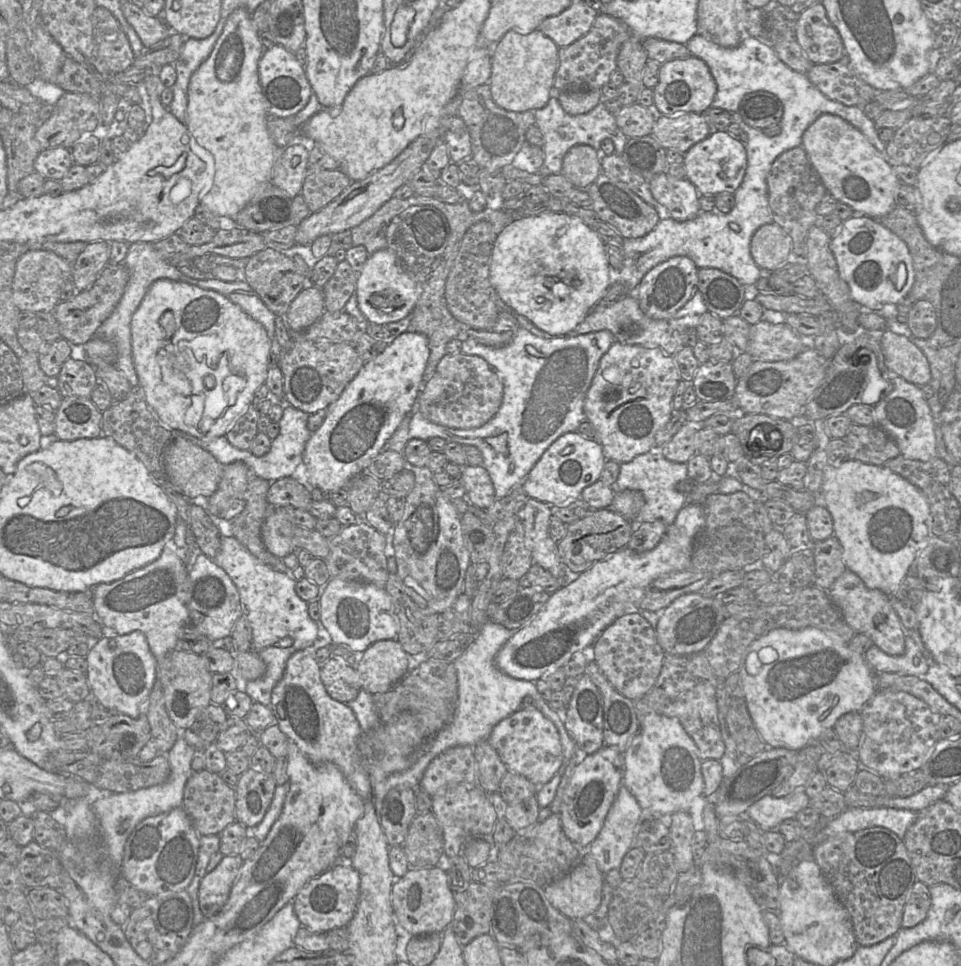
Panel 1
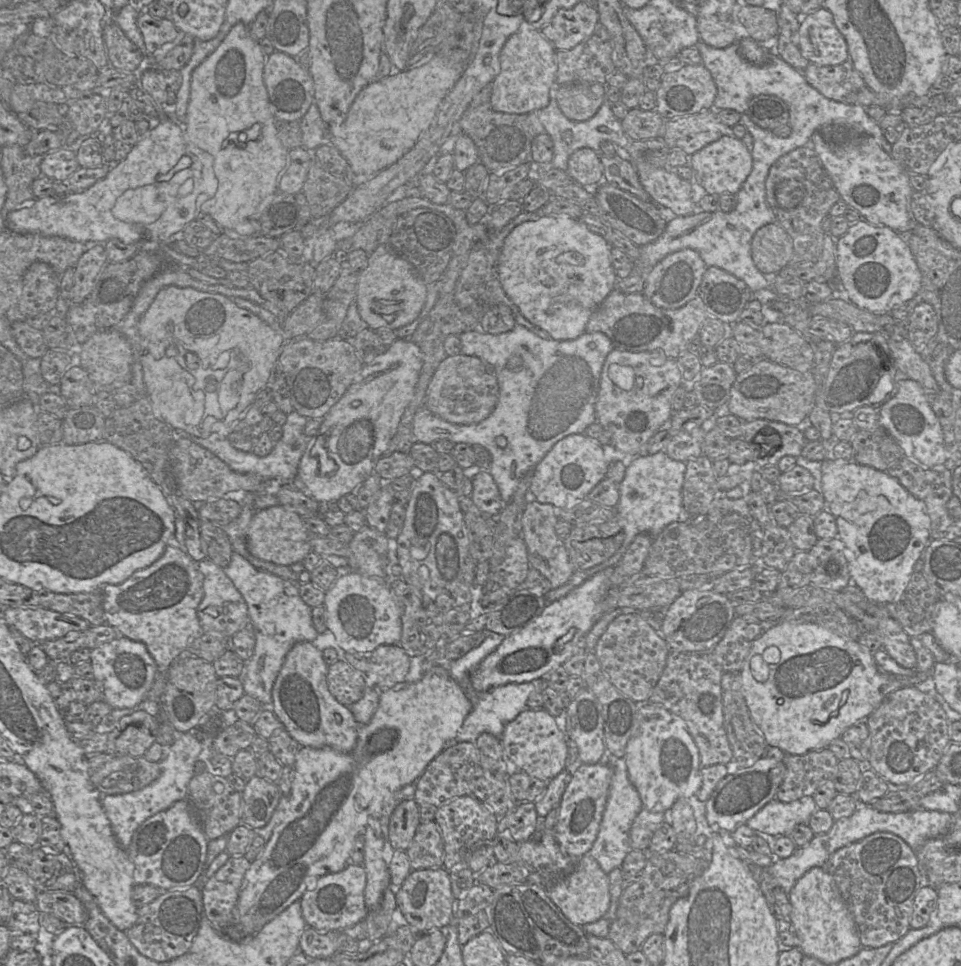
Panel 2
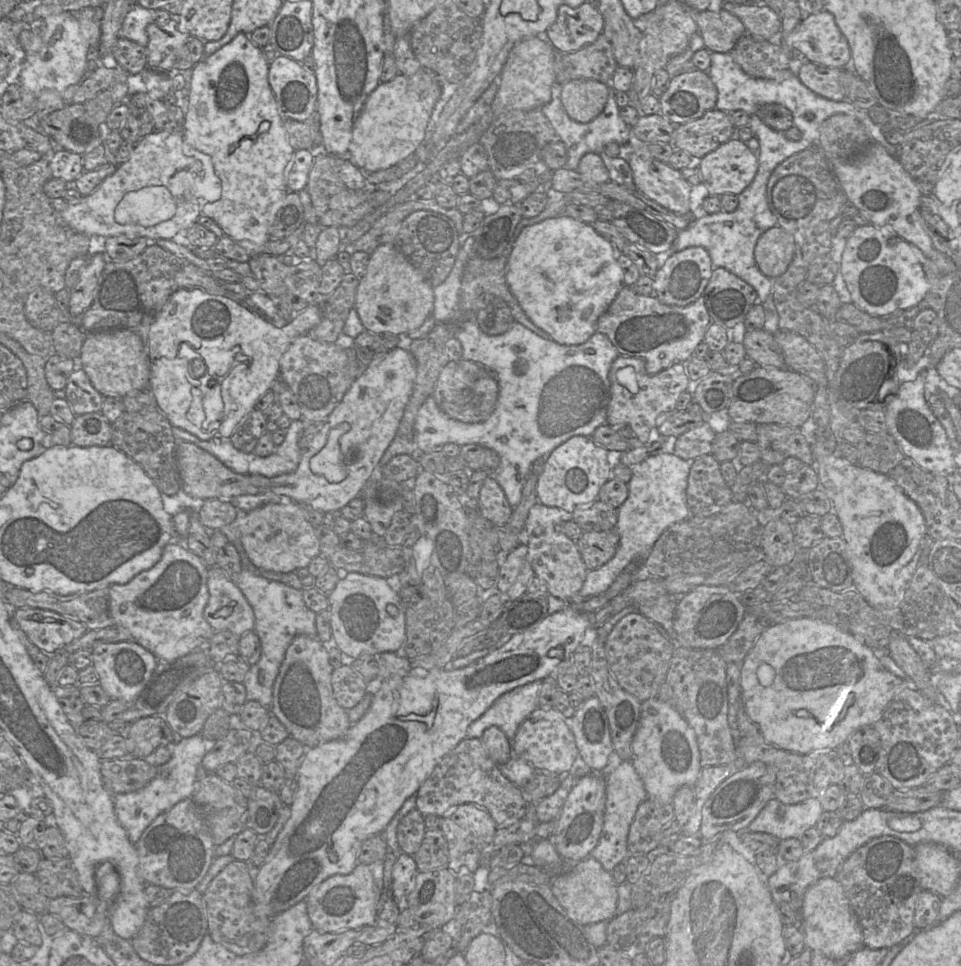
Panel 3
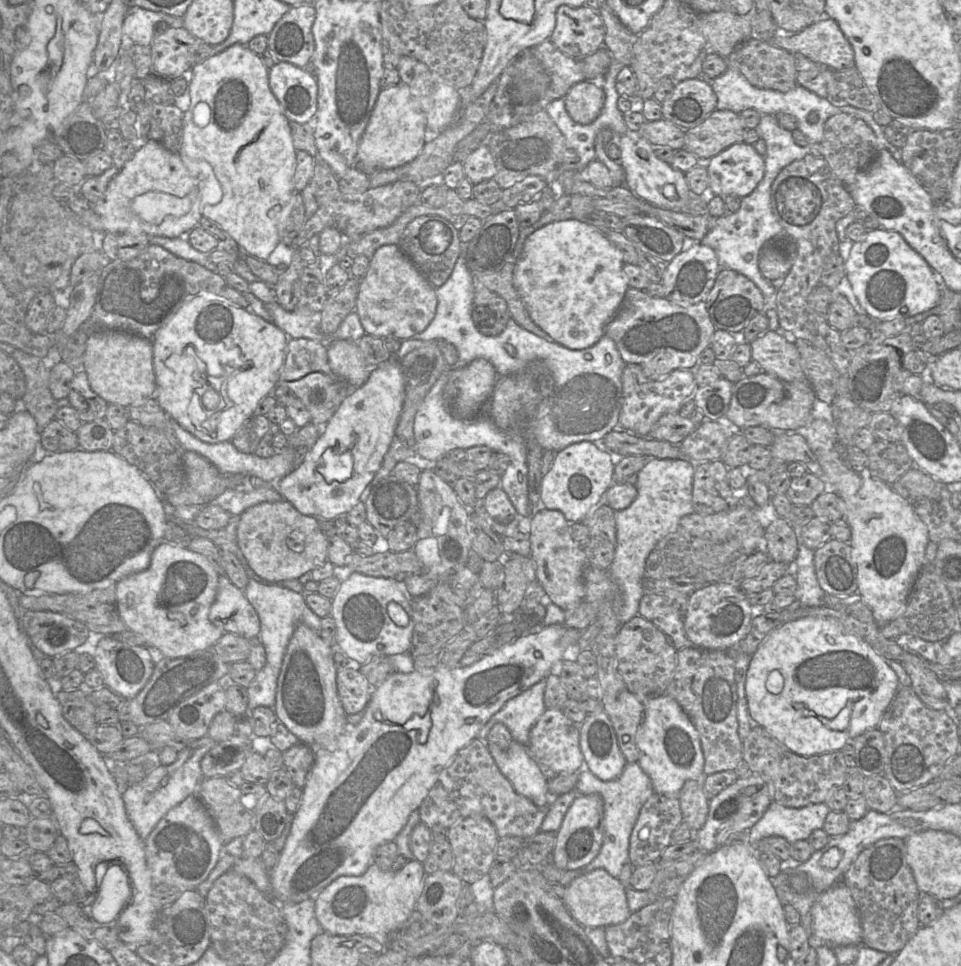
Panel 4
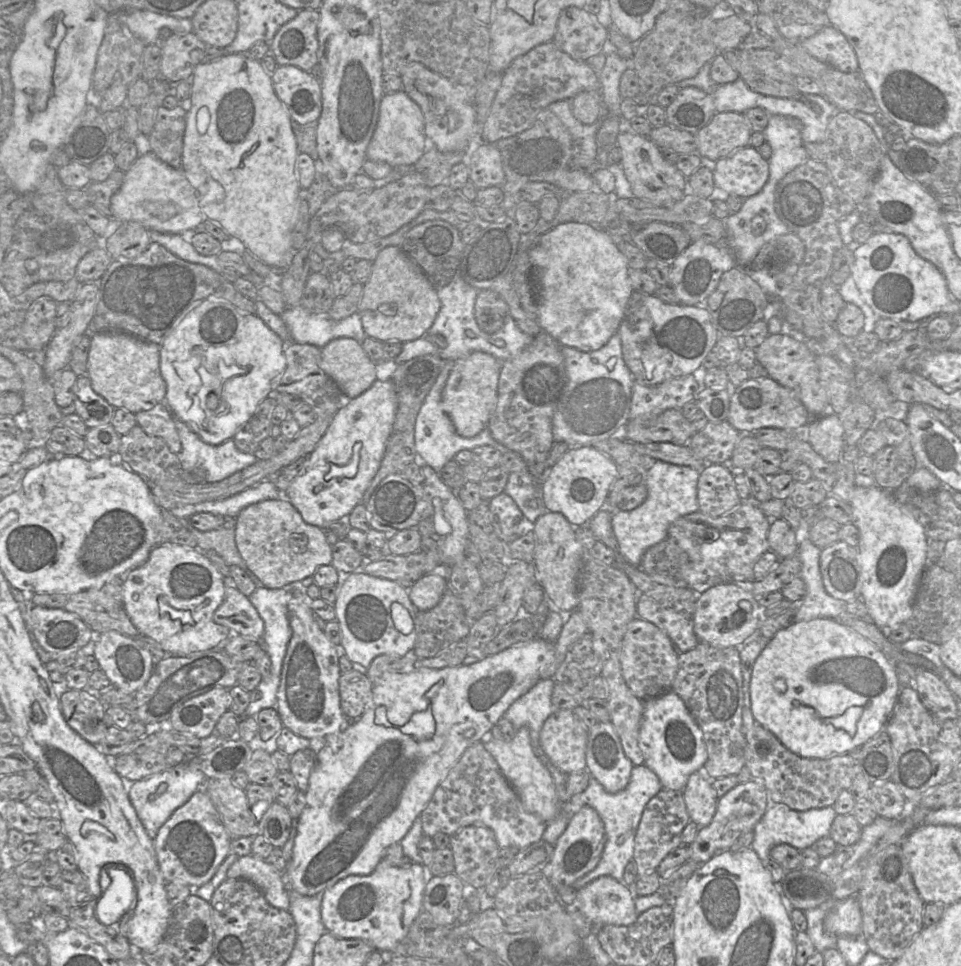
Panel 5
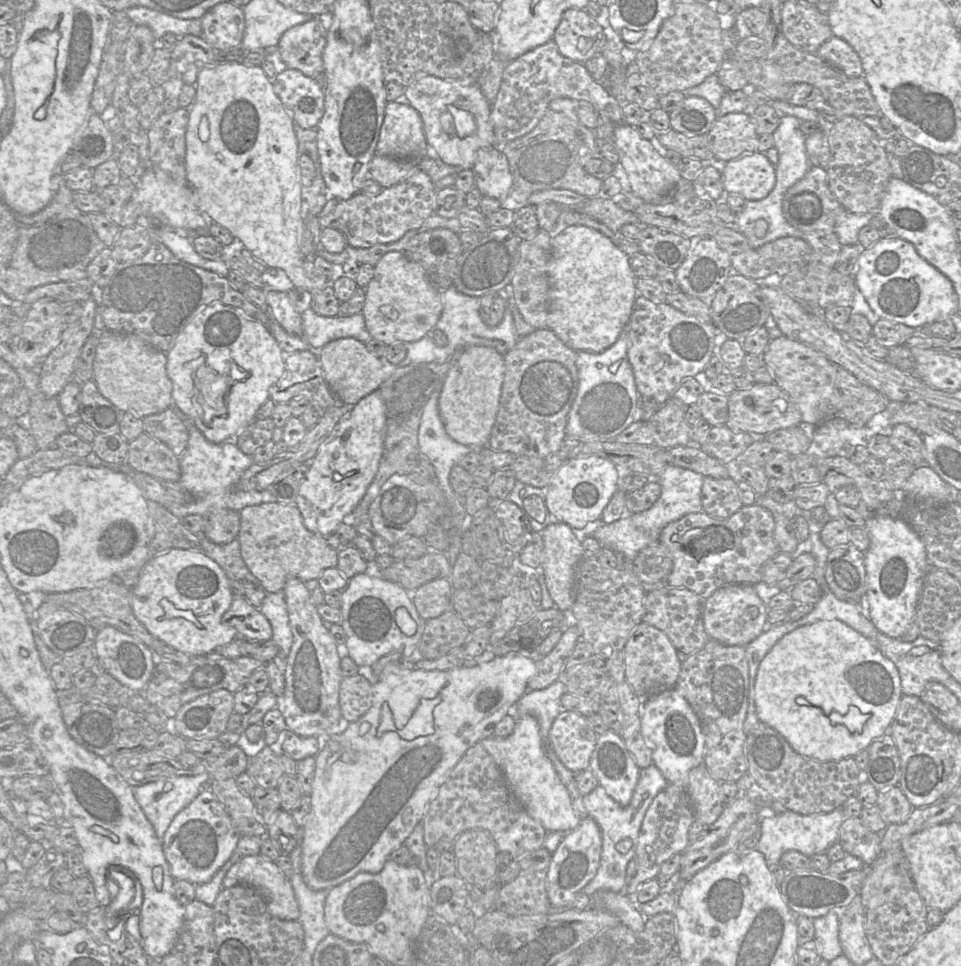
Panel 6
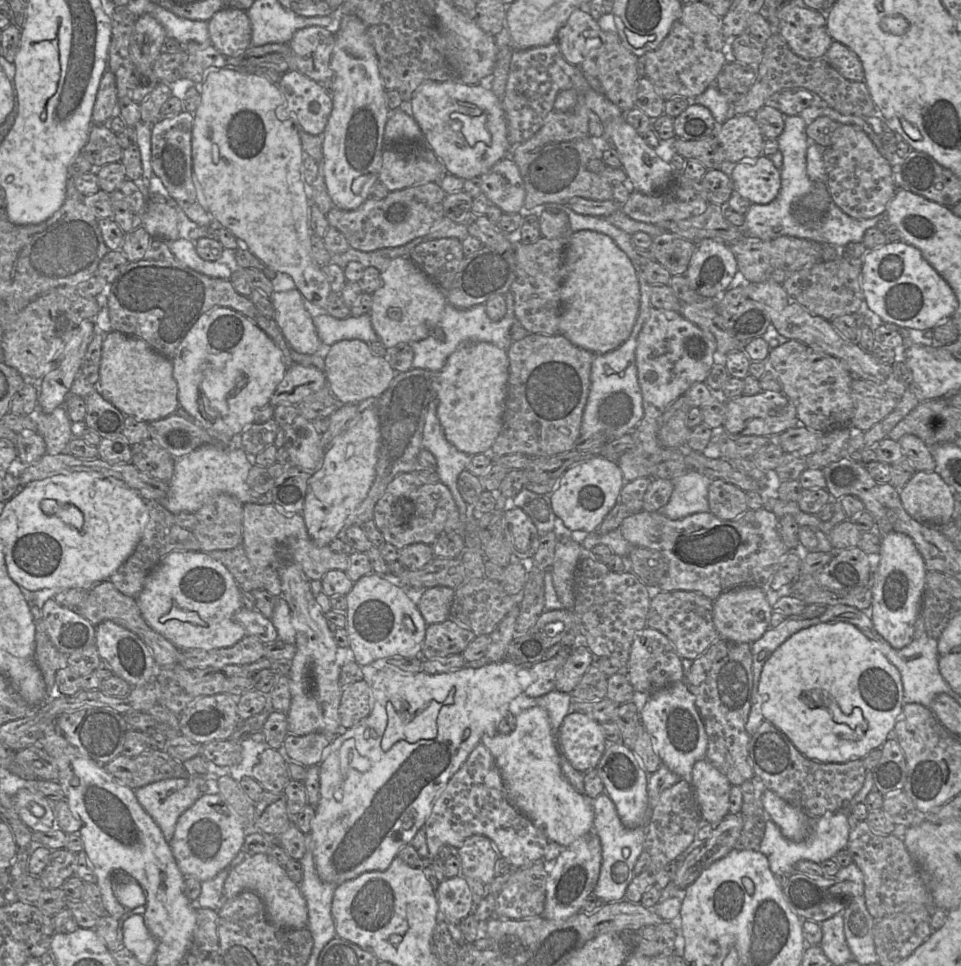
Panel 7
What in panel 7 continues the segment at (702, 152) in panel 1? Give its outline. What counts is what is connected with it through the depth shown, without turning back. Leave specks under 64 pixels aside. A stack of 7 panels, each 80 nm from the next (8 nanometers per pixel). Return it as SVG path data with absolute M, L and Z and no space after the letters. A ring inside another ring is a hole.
M765 155L754 161L736 163L731 180L734 193L751 204L769 204L776 199L781 188L780 170Z

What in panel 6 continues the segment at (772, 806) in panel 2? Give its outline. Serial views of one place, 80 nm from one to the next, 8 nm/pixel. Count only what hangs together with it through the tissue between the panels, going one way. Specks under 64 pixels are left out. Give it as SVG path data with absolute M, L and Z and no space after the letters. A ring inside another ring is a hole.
M842 809L829 813L803 815L791 810L769 814L760 820L761 837L756 850L764 855L768 867L780 864L780 859L786 851L798 851L807 857L826 853L826 850L839 839L839 829L845 819Z

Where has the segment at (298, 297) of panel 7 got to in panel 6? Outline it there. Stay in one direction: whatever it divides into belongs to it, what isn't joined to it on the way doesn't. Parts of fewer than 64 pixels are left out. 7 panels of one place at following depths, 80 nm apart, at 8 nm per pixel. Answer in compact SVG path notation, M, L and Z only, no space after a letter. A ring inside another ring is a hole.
M266 291L266 301L273 318L289 334L302 336L301 315L296 311L288 293L278 291Z

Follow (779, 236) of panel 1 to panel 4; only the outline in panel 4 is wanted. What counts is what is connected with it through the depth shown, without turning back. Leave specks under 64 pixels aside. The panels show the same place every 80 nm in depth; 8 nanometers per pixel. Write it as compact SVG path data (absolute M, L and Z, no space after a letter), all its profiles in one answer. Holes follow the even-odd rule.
M772 238L761 249L758 266L762 275L770 281L783 280L789 273L795 260L795 247L788 243L788 238Z

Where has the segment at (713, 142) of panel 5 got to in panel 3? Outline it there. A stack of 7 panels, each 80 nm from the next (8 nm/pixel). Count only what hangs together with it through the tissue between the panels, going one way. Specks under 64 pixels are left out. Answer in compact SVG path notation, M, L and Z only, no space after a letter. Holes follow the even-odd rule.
M713 109L697 120L676 126L672 145L687 152L693 159L700 160L730 140L735 131L730 114Z

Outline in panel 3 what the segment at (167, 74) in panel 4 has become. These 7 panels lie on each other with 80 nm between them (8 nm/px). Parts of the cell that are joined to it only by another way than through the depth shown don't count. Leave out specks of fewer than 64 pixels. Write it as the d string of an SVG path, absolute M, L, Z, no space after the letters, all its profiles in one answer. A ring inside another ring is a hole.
M173 17L166 24L158 26L155 22L146 28L148 35L147 68L157 72L174 73L174 65L189 34L178 29Z

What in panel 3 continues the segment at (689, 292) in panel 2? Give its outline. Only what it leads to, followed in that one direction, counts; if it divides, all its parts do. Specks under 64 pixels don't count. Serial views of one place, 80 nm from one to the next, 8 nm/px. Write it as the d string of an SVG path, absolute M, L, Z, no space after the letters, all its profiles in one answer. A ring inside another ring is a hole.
M688 247L663 257L653 278L653 295L667 305L687 306L703 296L713 269L710 256L702 247Z

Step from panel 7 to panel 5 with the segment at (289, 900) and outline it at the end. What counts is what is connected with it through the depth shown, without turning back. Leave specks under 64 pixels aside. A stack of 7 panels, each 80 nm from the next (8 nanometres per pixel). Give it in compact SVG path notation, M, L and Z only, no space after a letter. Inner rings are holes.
M251 854L239 857L229 867L226 878L250 881L261 890L271 906L288 911L289 890L284 876L265 859Z

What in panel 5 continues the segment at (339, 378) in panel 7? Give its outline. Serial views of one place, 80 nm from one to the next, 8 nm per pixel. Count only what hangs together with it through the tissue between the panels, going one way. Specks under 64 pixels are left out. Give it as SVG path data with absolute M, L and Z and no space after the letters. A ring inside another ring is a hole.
M337 338L321 349L321 367L338 385L346 399L364 393L385 373L353 338Z

